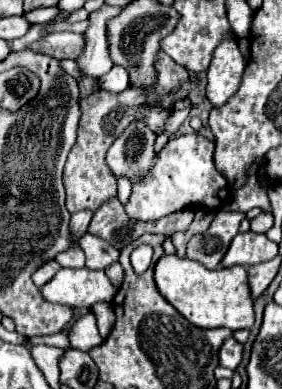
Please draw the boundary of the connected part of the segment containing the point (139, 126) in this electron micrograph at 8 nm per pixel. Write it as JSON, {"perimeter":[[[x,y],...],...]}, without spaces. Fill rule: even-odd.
{"perimeter":[[[134,120],[108,148],[106,164],[116,176],[132,178],[136,174],[144,174],[152,168],[152,160],[156,160],[156,152],[152,148],[154,140],[156,132],[150,130],[144,120]]]}

